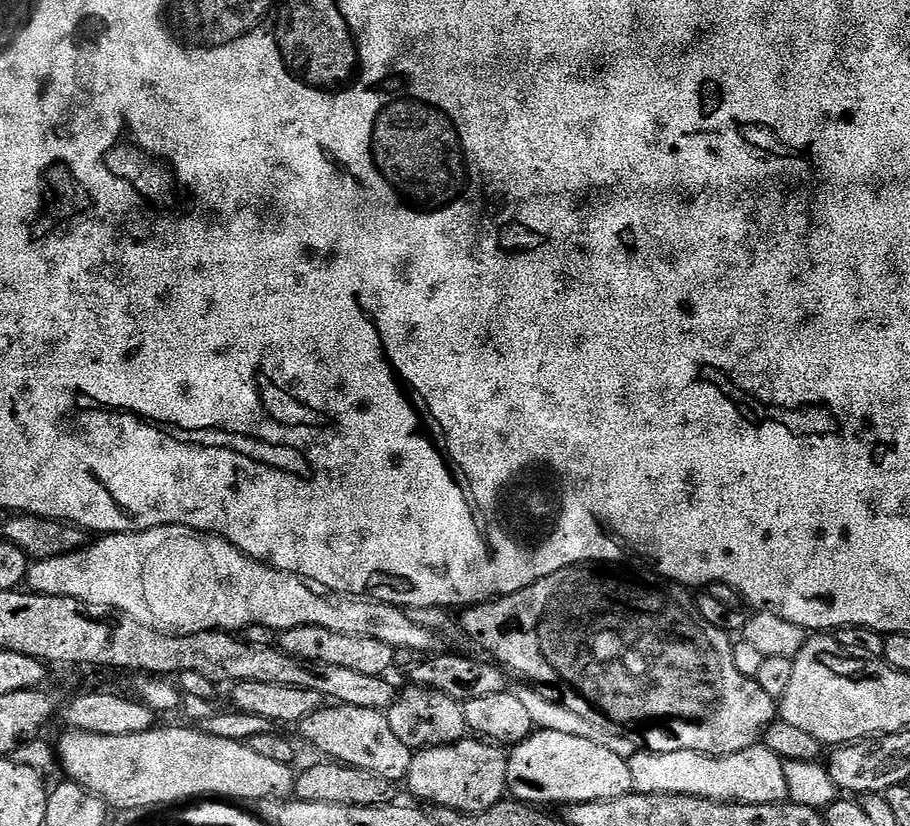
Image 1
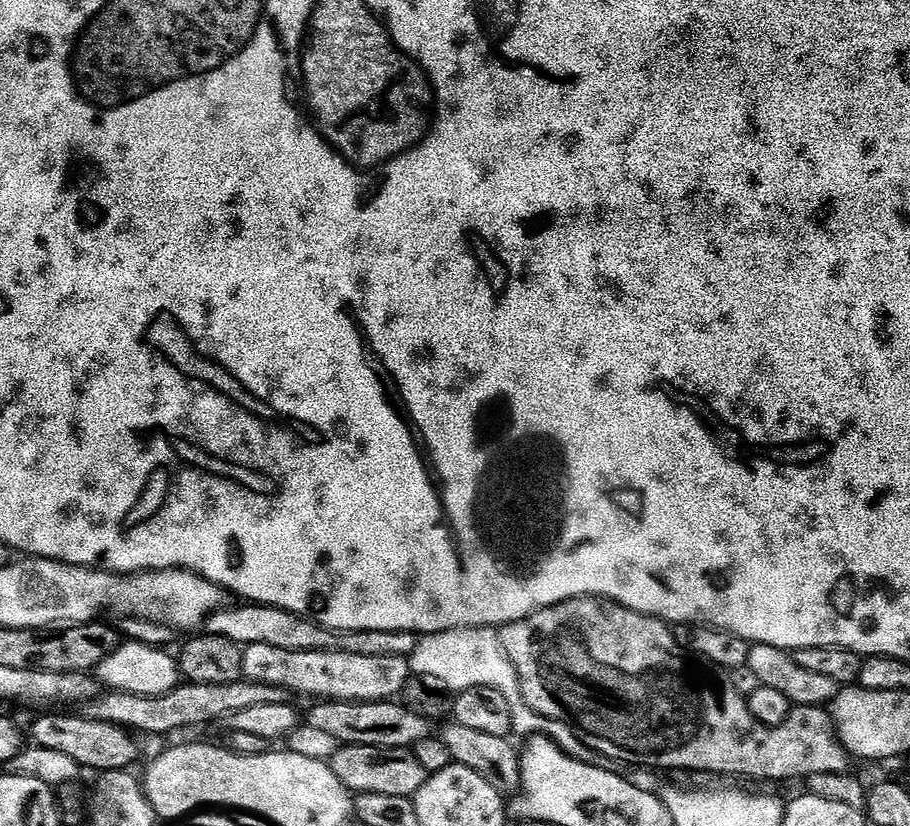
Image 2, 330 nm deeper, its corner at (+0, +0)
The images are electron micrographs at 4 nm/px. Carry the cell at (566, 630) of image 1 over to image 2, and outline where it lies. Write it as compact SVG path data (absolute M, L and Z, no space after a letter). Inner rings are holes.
M579 596L573 600L558 602L554 606L538 610L518 622L503 625L499 633L502 646L520 679L520 693L526 706L530 706L530 710L534 710L539 716L567 726L580 737L580 743L585 749L592 751L593 748L594 751L601 752L612 760L621 756L626 763L636 764L632 766L647 766L652 770L685 768L688 772L717 772L720 776L745 776L748 780L800 780L804 782L809 776L816 774L845 775L849 771L850 757L838 738L831 711L823 707L796 706L786 718L786 722L782 722L777 728L768 728L758 723L748 710L747 699L740 696L738 690L734 690L734 686L730 686L727 675L721 674L707 663L697 662L691 655L686 654L685 649L676 641L675 631L664 621L653 616L638 614L620 604L613 604L611 600L601 600L594 596Z

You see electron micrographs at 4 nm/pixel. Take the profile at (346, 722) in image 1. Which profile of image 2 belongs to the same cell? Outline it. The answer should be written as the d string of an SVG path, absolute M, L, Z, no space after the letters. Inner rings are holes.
M345 744L337 747L331 761L338 782L347 786L353 794L384 794L415 797L416 791L428 780L429 773L422 770L412 748L375 748L361 744Z

